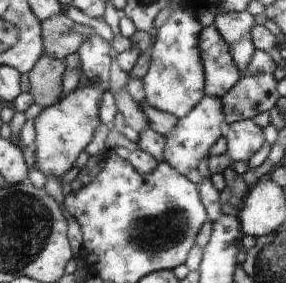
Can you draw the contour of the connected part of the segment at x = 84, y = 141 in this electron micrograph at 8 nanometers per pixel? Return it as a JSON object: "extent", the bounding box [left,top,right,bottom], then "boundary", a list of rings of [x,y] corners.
{"extent":[35,84,104,196],"boundary":[[[92,84],[77,87],[68,93],[68,97],[44,108],[35,118],[35,167],[46,177],[52,175],[52,177],[60,179],[65,196],[72,192],[70,182],[67,180],[68,173],[78,163],[84,147],[94,139],[94,133],[100,125],[98,109],[100,109],[100,99],[104,92],[102,87]]]}

